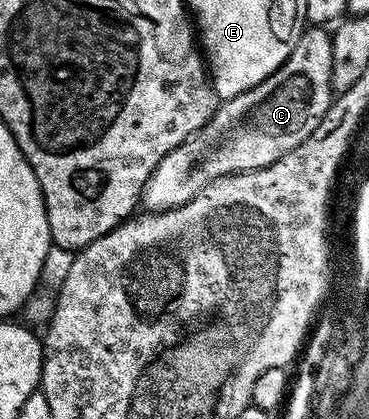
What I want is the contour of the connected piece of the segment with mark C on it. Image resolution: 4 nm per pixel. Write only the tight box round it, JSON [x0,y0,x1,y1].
[140,27,335,213]

